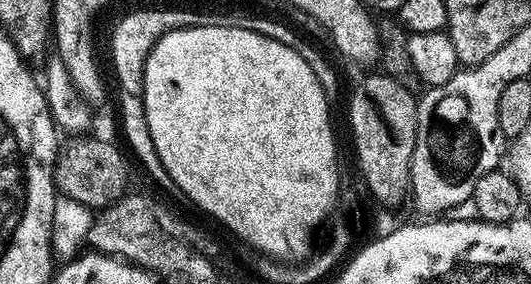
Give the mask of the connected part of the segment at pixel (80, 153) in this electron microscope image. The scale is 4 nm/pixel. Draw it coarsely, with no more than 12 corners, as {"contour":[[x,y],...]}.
{"contour":[[79,138],[58,155],[58,191],[94,210],[128,191],[122,152]]}

